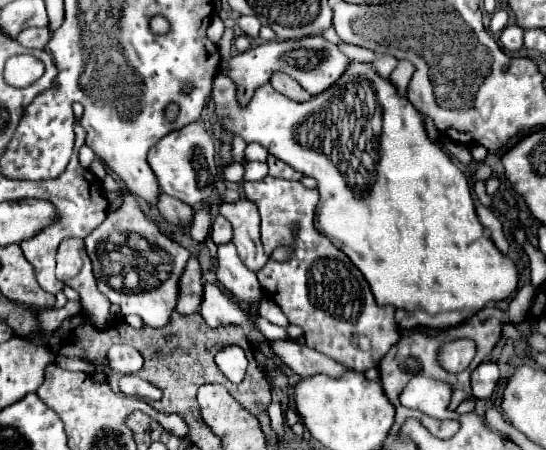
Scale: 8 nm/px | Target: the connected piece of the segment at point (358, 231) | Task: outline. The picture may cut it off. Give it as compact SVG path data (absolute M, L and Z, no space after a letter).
M350 62L344 76L332 88L302 104L276 92L272 84L256 88L248 106L238 102L236 92L234 80L224 74L214 78L212 100L222 128L232 136L240 136L246 144L262 144L268 154L318 180L318 228L364 274L378 306L394 306L406 312L408 330L450 330L484 310L486 304L512 298L520 272L514 260L502 254L492 238L482 232L484 226L476 216L466 176L428 140L422 114L406 98L400 98L392 82L380 78L370 64Z

